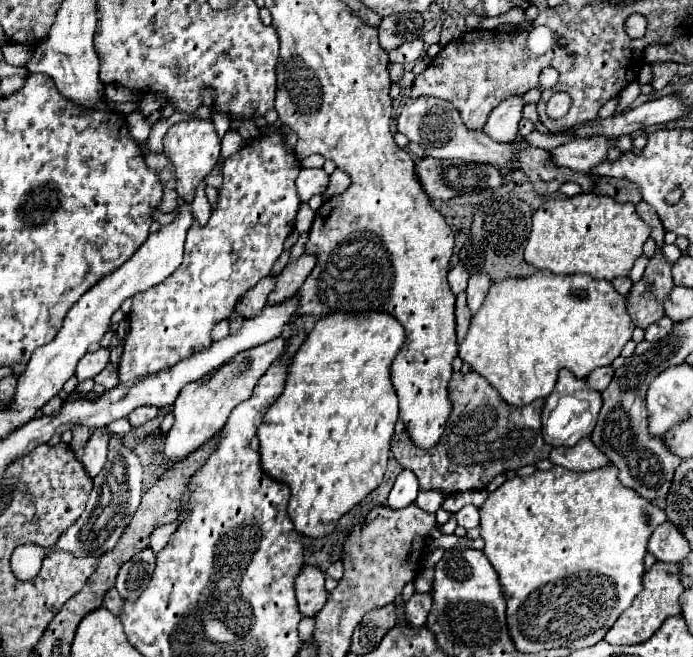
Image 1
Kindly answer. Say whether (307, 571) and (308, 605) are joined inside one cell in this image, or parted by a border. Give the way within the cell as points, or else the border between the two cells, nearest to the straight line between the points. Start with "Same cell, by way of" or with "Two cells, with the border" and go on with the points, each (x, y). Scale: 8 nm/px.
Same cell, by way of (317, 590), (310, 606)

